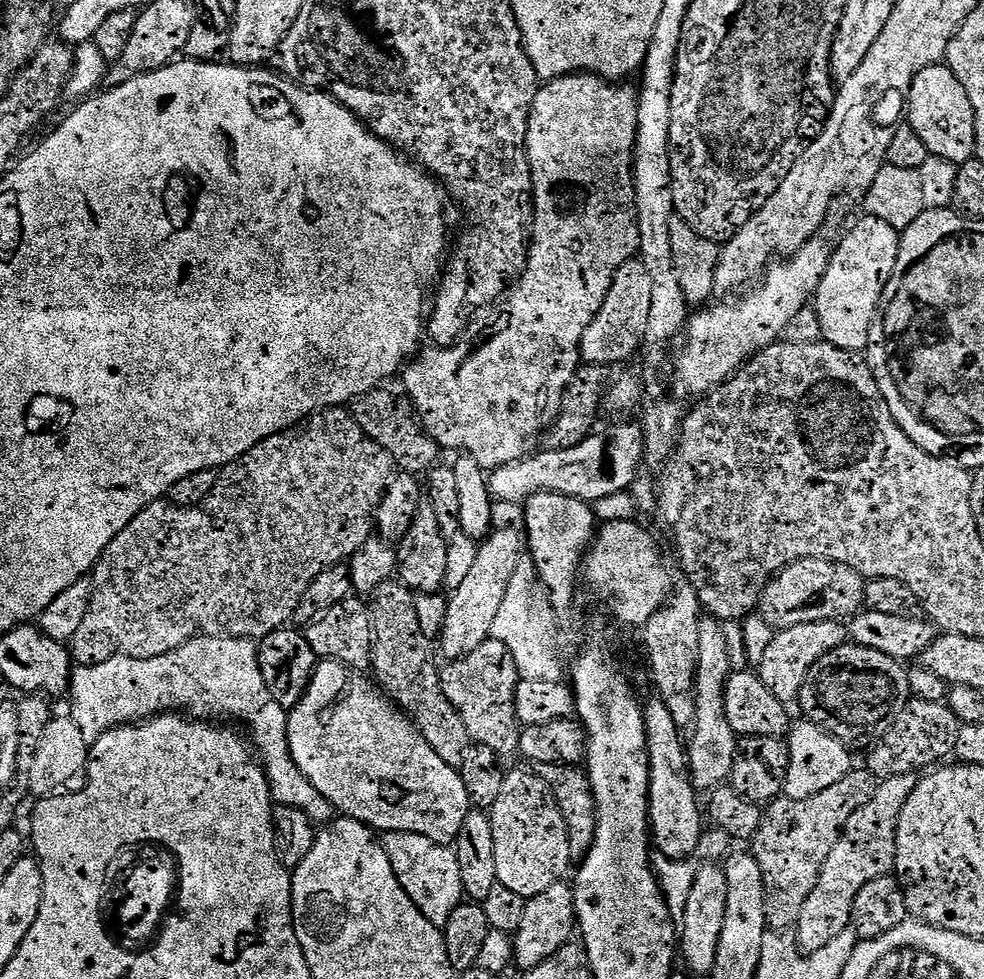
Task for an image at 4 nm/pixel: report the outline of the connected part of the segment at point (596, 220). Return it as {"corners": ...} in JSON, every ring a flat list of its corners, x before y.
{"corners":[[573,74,560,76,556,80,541,83,536,90,534,106,530,110,528,123,528,161,532,167,532,199,534,201,534,227,530,232,530,247,528,250,528,265,524,273,515,281,508,300,508,321,501,323,500,336,488,344,488,348,480,348,468,364,464,364,464,396,456,392,448,392,444,400,440,396,428,396,428,408,417,408,416,414,423,424,423,429,435,440,441,449,461,448,461,453,473,456,484,468,485,473,491,474,496,468,506,466,515,460,523,460,533,451,532,439,539,432,547,430,551,424,557,423,564,407,565,392,576,377,582,361,580,358,580,343,583,335,596,315,602,310,607,292,611,288,616,271,622,265,633,259,640,250,640,218,636,215,636,181,634,179,634,153,636,150,636,135,638,134,638,108,640,97,637,89,623,88,620,82,609,82,599,76,591,74]]}

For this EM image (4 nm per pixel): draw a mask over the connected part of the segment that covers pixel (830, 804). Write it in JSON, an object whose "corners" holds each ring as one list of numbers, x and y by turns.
{"corners":[[853,770,842,782,834,782,834,786,822,790,822,794,777,798,767,805,761,826,750,841,750,852,758,866,762,866,769,929,791,929,799,920,802,906,806,906,806,898,810,898,810,890,814,890,822,866,826,866,826,858,834,850,834,842,838,842,846,822,850,822,850,814,874,798,877,783,871,772]]}

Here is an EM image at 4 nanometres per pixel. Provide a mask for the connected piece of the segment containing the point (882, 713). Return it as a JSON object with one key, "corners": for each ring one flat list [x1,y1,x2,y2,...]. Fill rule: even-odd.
{"corners":[[843,644,810,666,810,674,802,682,798,708,811,723,831,732,845,745,852,746,855,740,879,741,898,722,898,714,910,699,904,668,901,661,861,644]]}

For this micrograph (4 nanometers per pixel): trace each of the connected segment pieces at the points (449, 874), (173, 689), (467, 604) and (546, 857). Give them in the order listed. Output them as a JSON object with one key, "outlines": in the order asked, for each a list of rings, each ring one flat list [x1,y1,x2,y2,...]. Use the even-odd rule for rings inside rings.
{"outlines":[[[385,831,382,843,402,890,406,890,414,906,418,906,418,910,422,910,422,914,426,914,426,918,430,918,436,928,443,929,450,914,454,914,454,910,465,899,455,851,413,832]],[[200,634,189,640,187,644,174,649,173,652,167,652,149,660,121,654,112,656,101,664,95,664,92,668,77,667,70,677,70,697,72,696,70,719,78,726,78,730,82,730,82,738,95,742,111,728,119,728,121,724,143,722,161,714,184,713,192,718,233,716,234,719,241,720,242,723,252,727,252,736,256,739,254,748,267,771,273,801,286,808,302,810,317,826,331,824,334,819,332,804,314,790,314,786,302,775,292,760,288,745,288,712,285,705,277,702,274,694,266,686,262,678,259,659,228,661,228,656,236,652,236,644,237,641,232,638,217,638,212,634]],[[512,528,493,531,478,547,478,558,474,558,474,567,470,575,463,580,462,586,451,589,448,601,448,617,445,620,442,643,449,661,461,660,470,654,481,640,489,639,492,620,498,617,498,610,505,597,510,578,522,564,520,551,525,551,526,544,521,533]],[[509,771,502,782,502,794,498,794,498,802,494,802,490,815,498,883,515,894,531,898,565,879,564,871,568,863,574,860,568,827,562,818,556,796,535,771]]]}

